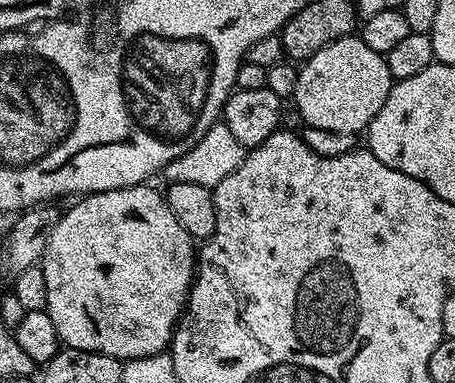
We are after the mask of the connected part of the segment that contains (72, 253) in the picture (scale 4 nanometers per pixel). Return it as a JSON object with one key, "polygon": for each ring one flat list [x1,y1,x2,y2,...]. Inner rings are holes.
{"polygon":[[142,183,126,189,82,196,62,212,45,255,39,264,47,279,47,307,62,346,99,355,111,355,122,363,166,352,177,320,189,299,195,272,195,239,171,215,164,196]]}

